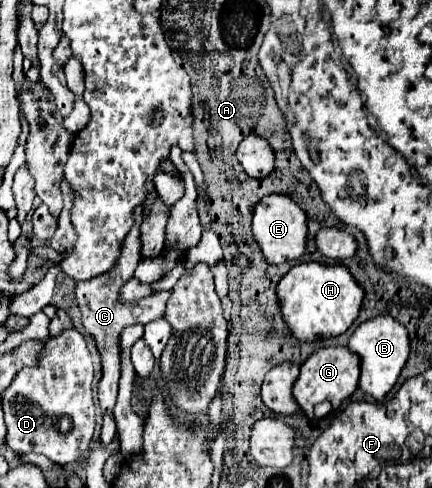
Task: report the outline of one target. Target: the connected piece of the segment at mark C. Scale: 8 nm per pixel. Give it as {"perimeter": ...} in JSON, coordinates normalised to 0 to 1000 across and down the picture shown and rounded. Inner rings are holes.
{"perimeter":[[[310,459],[310,467],[292,480],[292,492],[282,496],[282,529],[273,529],[273,541],[264,541],[259,557],[250,557],[245,566],[222,566],[218,574],[176,578],[176,615],[181,615],[181,627],[190,635],[190,664],[194,664],[199,680],[213,689],[213,697],[222,701],[222,713],[227,713],[231,738],[236,738],[236,775],[227,783],[227,824],[236,844],[245,844],[255,852],[264,848],[280,766],[273,689],[292,668],[343,664],[352,656],[366,656],[380,643],[380,627],[384,627],[396,602],[394,594],[377,594],[315,615],[315,619],[278,619],[273,615],[273,594],[310,561],[310,545],[315,545],[315,533],[324,525],[324,508],[329,508],[329,496],[319,492],[319,459]]]}

